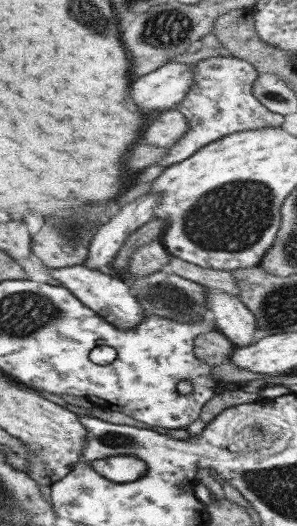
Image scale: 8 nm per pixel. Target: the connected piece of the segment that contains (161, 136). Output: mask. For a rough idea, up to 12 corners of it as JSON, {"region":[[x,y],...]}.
{"region":[[175,108],[159,110],[143,131],[143,142],[173,146],[188,122]]}

